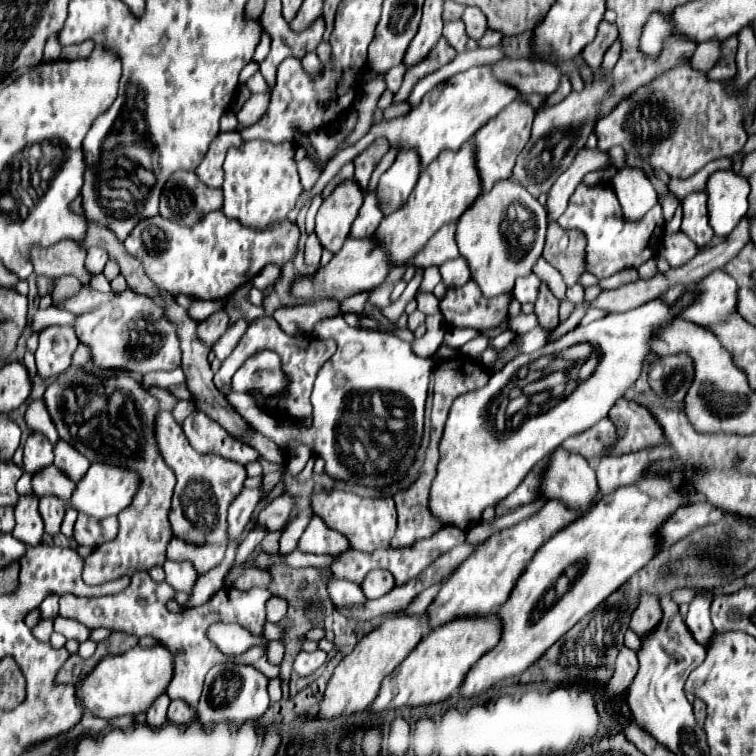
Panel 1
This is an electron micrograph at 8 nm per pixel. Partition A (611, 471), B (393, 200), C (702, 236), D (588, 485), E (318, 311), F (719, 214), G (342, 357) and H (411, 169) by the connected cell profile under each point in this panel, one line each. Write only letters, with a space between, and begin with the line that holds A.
A
B H
C
D
E
F
G

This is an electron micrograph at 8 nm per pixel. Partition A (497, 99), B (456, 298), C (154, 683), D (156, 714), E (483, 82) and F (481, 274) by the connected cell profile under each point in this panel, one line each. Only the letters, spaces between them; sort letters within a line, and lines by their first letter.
A E
B
C
D
F

